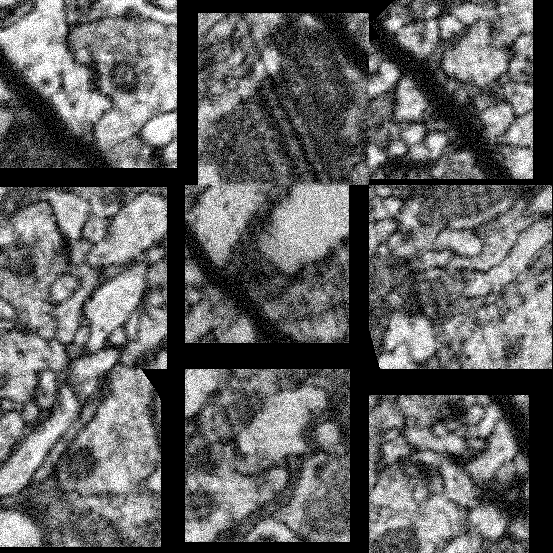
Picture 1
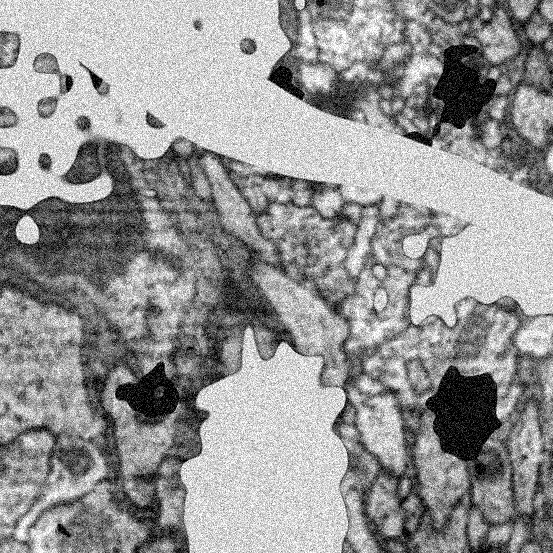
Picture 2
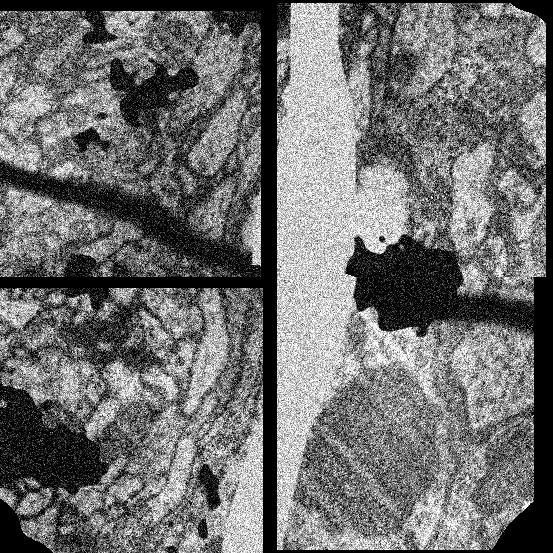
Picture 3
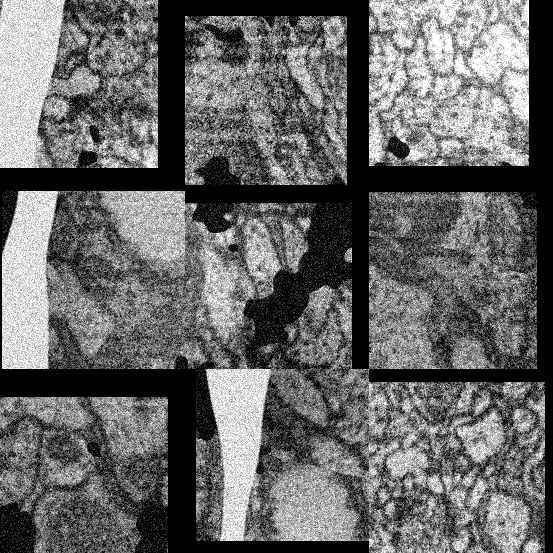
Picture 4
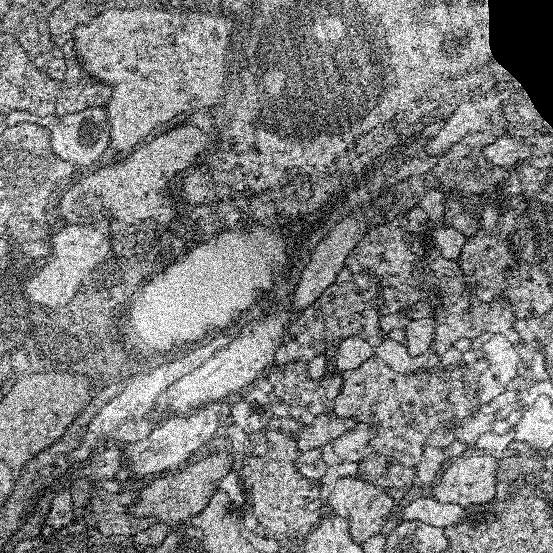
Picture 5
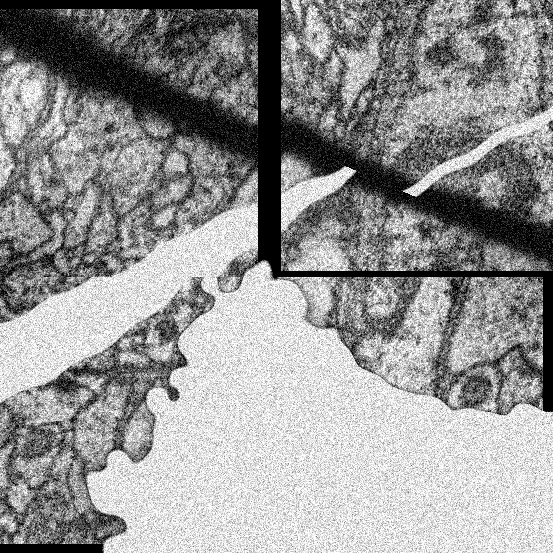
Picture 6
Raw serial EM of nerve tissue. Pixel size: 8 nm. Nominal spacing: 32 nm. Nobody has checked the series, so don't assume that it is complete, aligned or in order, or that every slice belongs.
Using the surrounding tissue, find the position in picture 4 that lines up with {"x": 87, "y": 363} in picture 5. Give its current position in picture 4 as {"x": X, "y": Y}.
{"x": 184, "y": 315}

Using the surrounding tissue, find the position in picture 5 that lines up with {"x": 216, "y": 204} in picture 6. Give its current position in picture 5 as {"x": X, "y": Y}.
{"x": 310, "y": 321}

